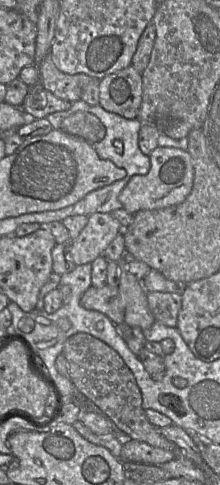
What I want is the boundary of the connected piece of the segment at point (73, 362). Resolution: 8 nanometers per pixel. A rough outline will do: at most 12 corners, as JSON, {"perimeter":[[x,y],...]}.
{"perimeter":[[88,333],[65,341],[69,378],[118,431],[191,461],[148,421],[135,377]]}

